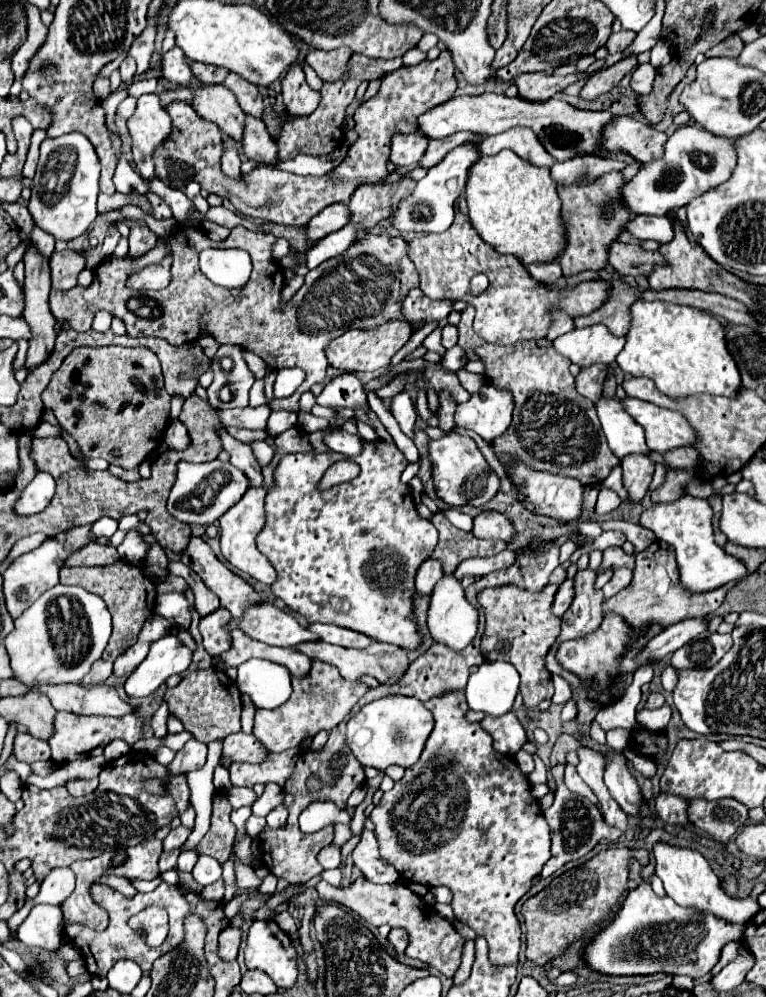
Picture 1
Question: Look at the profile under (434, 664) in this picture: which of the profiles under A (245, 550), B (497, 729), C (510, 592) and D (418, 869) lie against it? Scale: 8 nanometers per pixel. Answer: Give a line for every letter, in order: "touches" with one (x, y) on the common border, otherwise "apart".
A: apart
B: apart
C: touches (480, 646)
D: touches (444, 692)

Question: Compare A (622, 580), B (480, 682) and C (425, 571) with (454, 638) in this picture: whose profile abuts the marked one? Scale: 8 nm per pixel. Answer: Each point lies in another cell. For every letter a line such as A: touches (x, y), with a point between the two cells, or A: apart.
A: apart
B: apart
C: touches (437, 583)

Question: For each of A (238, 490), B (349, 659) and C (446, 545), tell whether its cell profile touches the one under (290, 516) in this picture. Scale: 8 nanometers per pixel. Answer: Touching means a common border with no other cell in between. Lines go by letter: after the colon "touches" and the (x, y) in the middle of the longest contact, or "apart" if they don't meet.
A: apart
B: touches (388, 644)
C: touches (437, 536)

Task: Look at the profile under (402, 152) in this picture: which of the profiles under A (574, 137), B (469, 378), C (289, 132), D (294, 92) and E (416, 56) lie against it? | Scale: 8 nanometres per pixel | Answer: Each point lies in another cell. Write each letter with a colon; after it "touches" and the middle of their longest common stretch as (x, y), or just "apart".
A: touches (424, 135)
B: apart
C: apart
D: apart
E: apart

